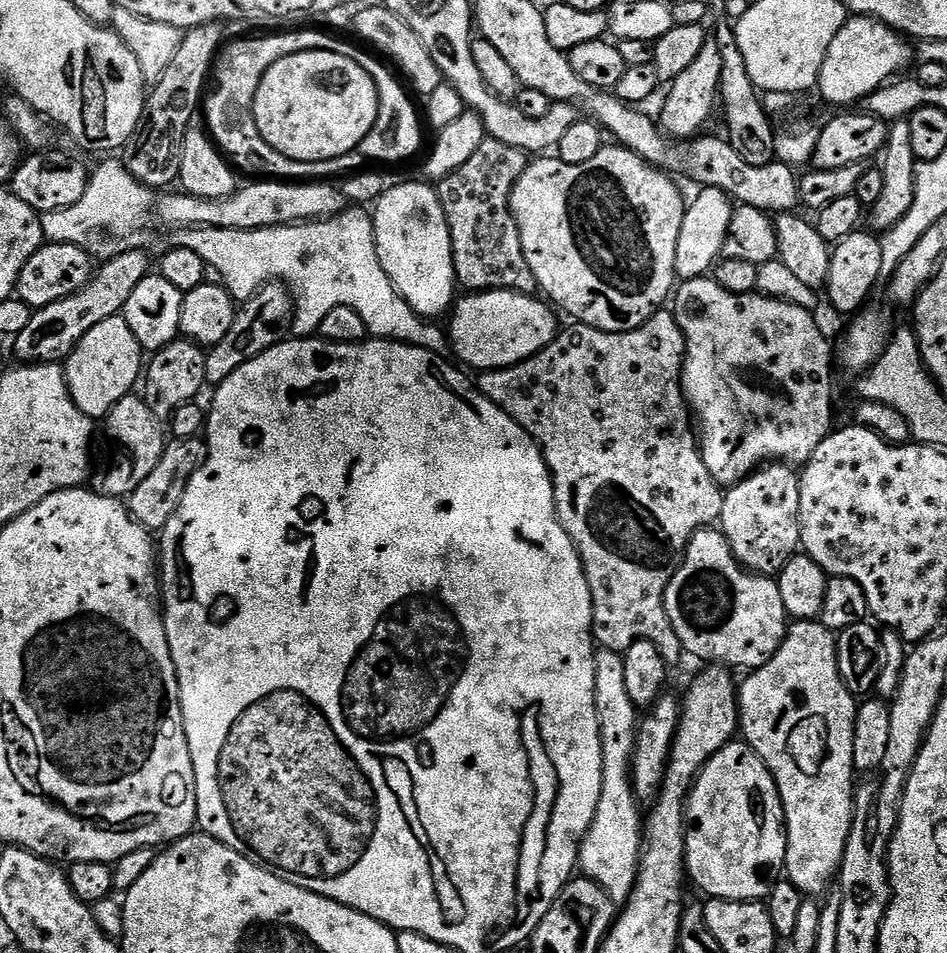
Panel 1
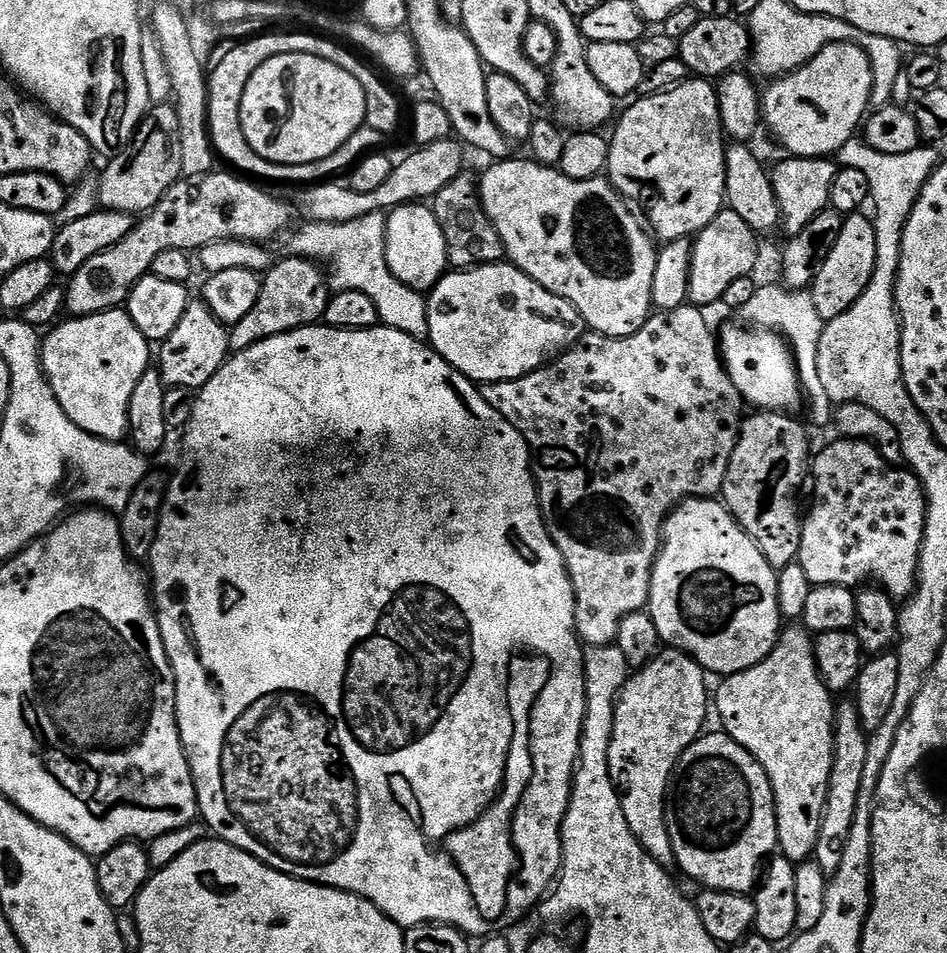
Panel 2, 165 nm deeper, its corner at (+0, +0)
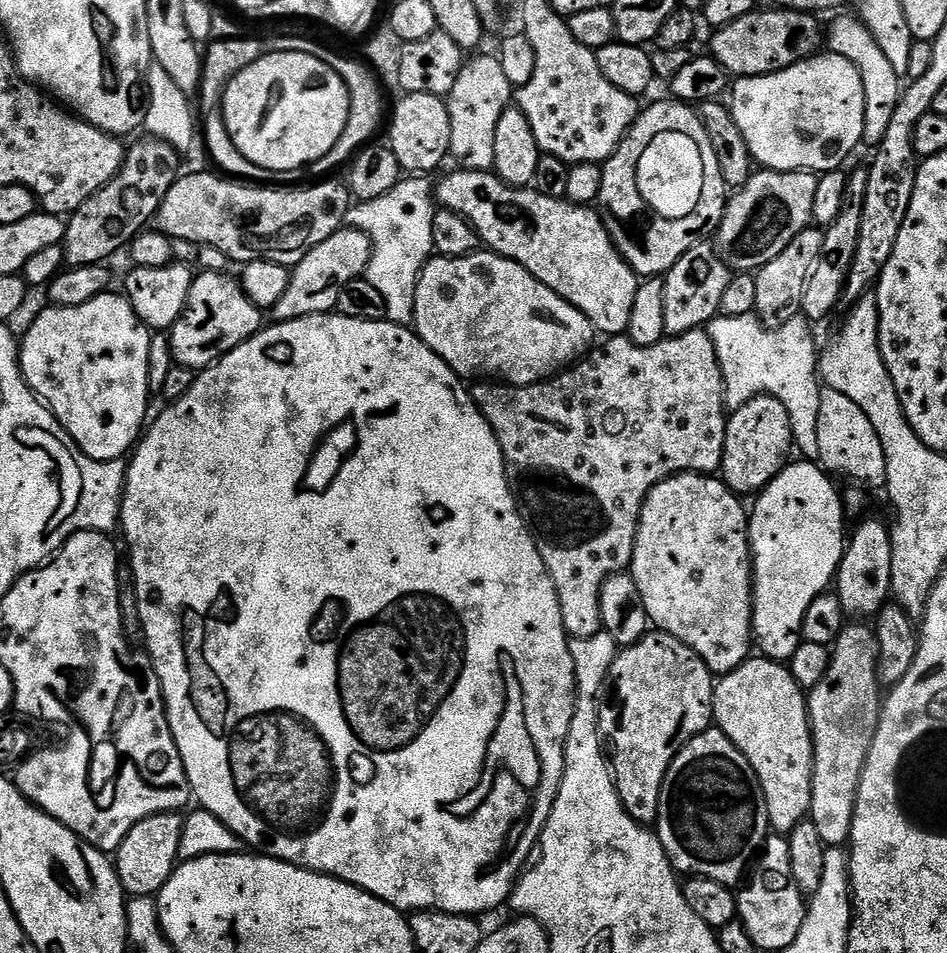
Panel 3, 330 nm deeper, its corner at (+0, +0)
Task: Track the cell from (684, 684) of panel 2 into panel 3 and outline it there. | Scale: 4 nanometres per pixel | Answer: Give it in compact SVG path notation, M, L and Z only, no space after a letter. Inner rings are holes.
M649 631L636 644L617 651L616 661L608 671L606 691L598 700L598 711L600 735L606 745L606 759L612 769L612 780L616 784L618 798L630 818L645 826L655 825L662 782L670 762L689 740L709 731L713 723L713 691L713 672L702 662L702 658L698 658L698 654L694 654L694 650L690 650L690 646L669 632Z

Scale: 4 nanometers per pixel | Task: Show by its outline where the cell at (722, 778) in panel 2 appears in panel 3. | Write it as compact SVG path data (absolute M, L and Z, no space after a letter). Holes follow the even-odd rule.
M725 732L698 734L670 762L654 831L677 873L705 876L729 886L741 883L750 861L769 835L770 825L752 768Z

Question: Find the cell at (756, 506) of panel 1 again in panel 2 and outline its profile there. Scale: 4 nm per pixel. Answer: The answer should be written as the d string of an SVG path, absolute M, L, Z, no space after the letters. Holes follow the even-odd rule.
M756 410L752 417L745 419L740 426L740 437L736 439L734 454L730 458L730 466L726 470L726 478L722 489L722 503L728 507L730 514L754 538L758 550L762 550L762 558L770 562L774 569L789 568L797 563L802 546L802 508L796 501L796 495L804 484L804 476L810 472L810 452L808 456L808 436L804 428L791 415L783 412L766 412Z

